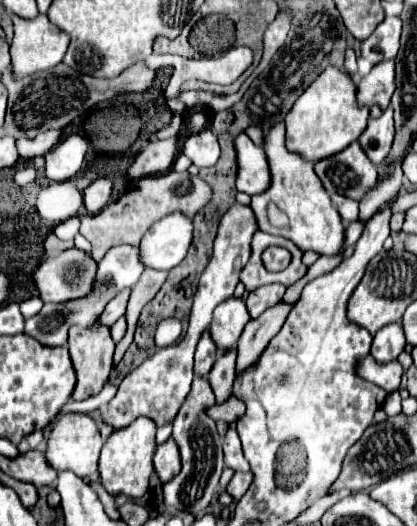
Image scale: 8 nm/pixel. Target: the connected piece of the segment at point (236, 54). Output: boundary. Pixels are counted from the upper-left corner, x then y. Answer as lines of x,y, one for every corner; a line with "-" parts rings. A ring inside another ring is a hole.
234,47
234,49
226,51
226,53
222,53
220,57
198,59
198,61
190,61
190,59
178,57
178,55
151,54
150,57
146,57
146,61
148,61
148,63
150,63
150,61
156,61
156,63
150,63
150,65
156,67
156,69
160,69
160,67
174,67
174,73
172,73
172,77
170,77
170,83
168,83
168,87
166,87
166,91
170,91
172,95
170,95
170,93
164,93
164,95
166,95
166,99
176,97
176,99
182,101
186,107
192,107
192,101
188,99
190,93
188,93
188,91
180,91
184,79
198,79
198,81
206,81
206,83
230,85
230,83
234,83
234,81
252,65
252,51
246,49
246,47
-
180,75
182,75
182,79
180,79

